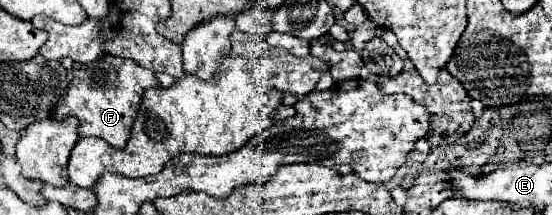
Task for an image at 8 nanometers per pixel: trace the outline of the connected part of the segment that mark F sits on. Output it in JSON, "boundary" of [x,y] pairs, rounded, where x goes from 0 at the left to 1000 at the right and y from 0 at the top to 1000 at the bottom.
{"boundary":[[[188,260],[167,307],[149,307],[138,288],[134,316],[123,326],[123,372],[127,372],[123,428],[101,484],[98,549],[112,558],[120,540],[138,540],[145,558],[145,586],[141,586],[145,633],[185,642],[214,698],[225,688],[232,660],[236,595],[250,521],[250,493],[257,474],[261,419],[290,400],[279,326],[268,326],[236,270],[228,279],[210,260]]]}

